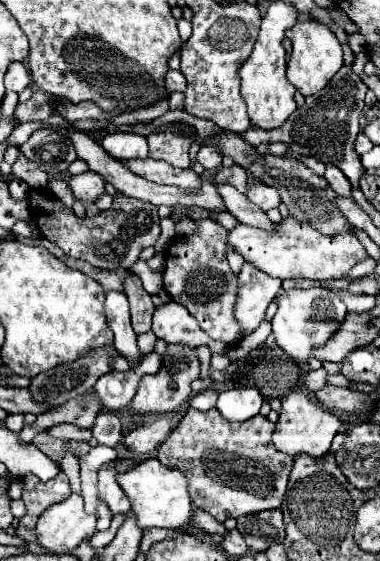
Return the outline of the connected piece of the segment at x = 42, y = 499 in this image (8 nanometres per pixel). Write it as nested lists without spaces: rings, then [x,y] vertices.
[[[60,472],[60,476],[56,476],[50,482],[38,482],[36,476],[24,476],[24,492],[22,492],[22,500],[26,504],[26,514],[20,518],[20,526],[16,530],[16,534],[28,542],[36,540],[36,520],[38,516],[52,506],[58,500],[64,500],[70,496],[70,484],[66,480],[66,474]]]

